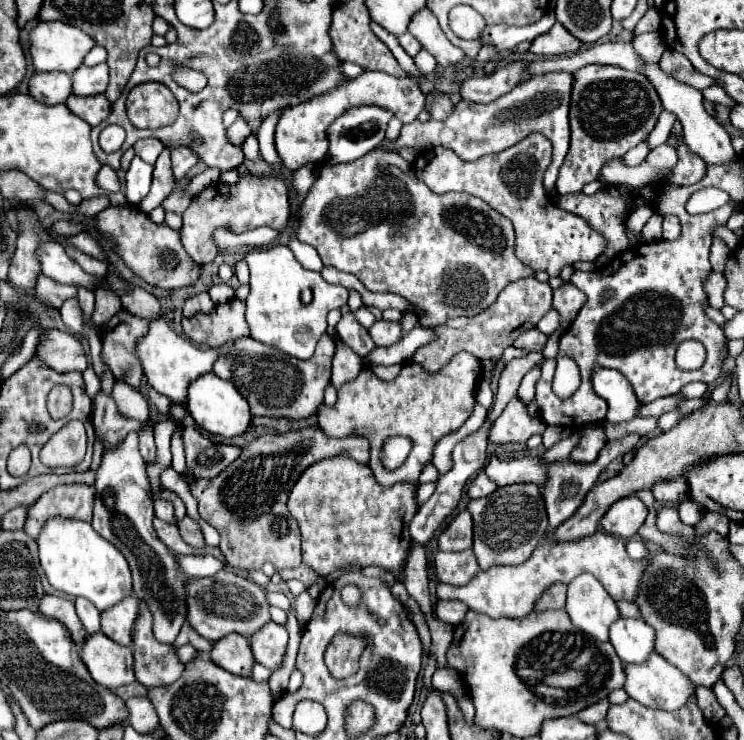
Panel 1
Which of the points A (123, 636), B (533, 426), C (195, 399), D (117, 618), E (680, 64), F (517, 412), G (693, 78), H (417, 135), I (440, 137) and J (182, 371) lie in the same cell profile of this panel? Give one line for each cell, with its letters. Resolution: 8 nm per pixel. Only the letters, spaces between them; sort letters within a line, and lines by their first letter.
A D
B F
C
E G
H I
J

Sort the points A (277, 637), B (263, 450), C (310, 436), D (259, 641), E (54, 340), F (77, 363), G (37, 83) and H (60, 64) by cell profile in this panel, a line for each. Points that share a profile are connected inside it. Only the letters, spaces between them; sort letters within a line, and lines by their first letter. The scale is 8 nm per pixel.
A D
B C
E F
G
H

